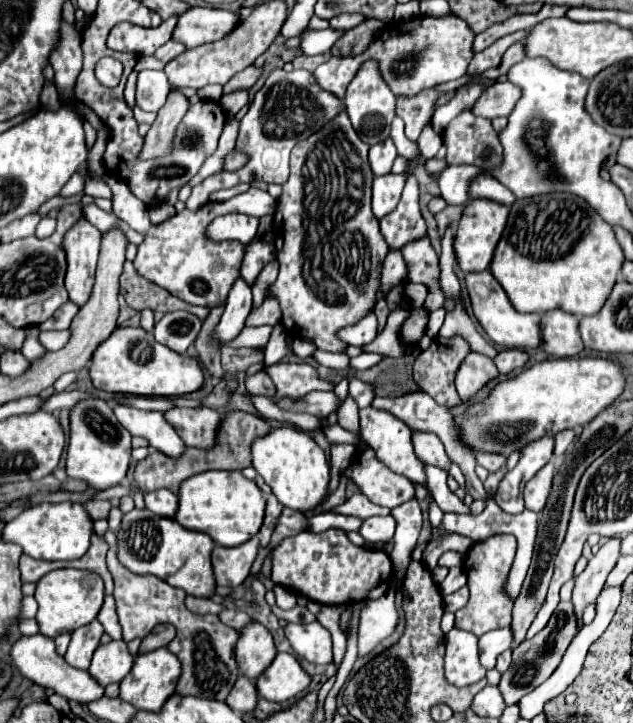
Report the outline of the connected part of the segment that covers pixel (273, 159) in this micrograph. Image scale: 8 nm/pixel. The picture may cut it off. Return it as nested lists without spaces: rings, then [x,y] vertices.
[[[283,68],[271,70],[263,88],[257,90],[257,94],[253,96],[249,104],[247,114],[241,118],[241,124],[239,124],[239,136],[237,136],[235,150],[247,156],[247,164],[239,170],[233,170],[233,172],[223,170],[203,180],[199,186],[193,188],[189,200],[185,202],[187,208],[195,210],[209,200],[209,194],[217,190],[233,188],[237,184],[251,184],[255,180],[267,182],[267,184],[269,182],[283,184],[289,176],[291,148],[303,138],[311,136],[315,130],[319,130],[325,122],[329,122],[343,108],[345,106],[339,98],[321,90],[315,84],[313,74],[305,70],[293,70],[293,72],[285,72]]]

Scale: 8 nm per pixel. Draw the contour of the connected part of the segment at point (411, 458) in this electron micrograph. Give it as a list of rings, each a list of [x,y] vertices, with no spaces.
[[[363,408],[359,410],[361,416],[361,438],[369,444],[369,448],[375,450],[377,458],[395,474],[407,476],[411,482],[423,484],[423,462],[415,458],[413,446],[411,446],[411,430],[405,422],[395,418],[393,414],[375,410],[375,408]]]

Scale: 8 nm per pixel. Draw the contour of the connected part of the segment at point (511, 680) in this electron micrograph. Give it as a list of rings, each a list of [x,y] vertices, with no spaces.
[[[559,602],[549,624],[537,636],[533,636],[531,640],[523,640],[513,650],[513,664],[501,676],[501,682],[499,682],[499,690],[501,690],[507,706],[517,704],[525,694],[535,690],[541,682],[545,682],[555,672],[555,668],[559,666],[567,646],[573,640],[573,636],[575,636],[575,614],[571,612],[571,602]]]

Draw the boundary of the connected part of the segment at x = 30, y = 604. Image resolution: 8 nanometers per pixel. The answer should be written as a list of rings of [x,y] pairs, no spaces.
[[[25,596],[21,602],[21,615],[23,618],[35,618],[38,604],[34,596]]]

